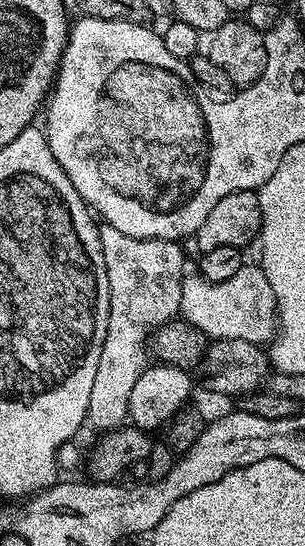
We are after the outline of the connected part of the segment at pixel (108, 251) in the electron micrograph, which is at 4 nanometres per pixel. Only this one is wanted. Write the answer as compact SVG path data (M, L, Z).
M105 224L99 225L98 235L100 236L100 248L104 252L104 268L108 272L108 296L110 297L110 311L108 312L108 328L104 336L104 344L100 348L100 364L96 368L96 380L92 383L92 396L88 396L88 412L86 413L86 422L94 425L98 432L107 430L116 430L123 425L128 418L128 396L132 396L132 388L136 384L136 380L140 380L142 371L148 365L148 339L153 335L158 327L166 322L175 321L180 314L180 292L182 291L182 279L184 277L184 269L182 265L187 265L188 259L182 253L182 247L177 241L169 238L137 238L136 236L124 236L124 232L116 232L116 228Z

